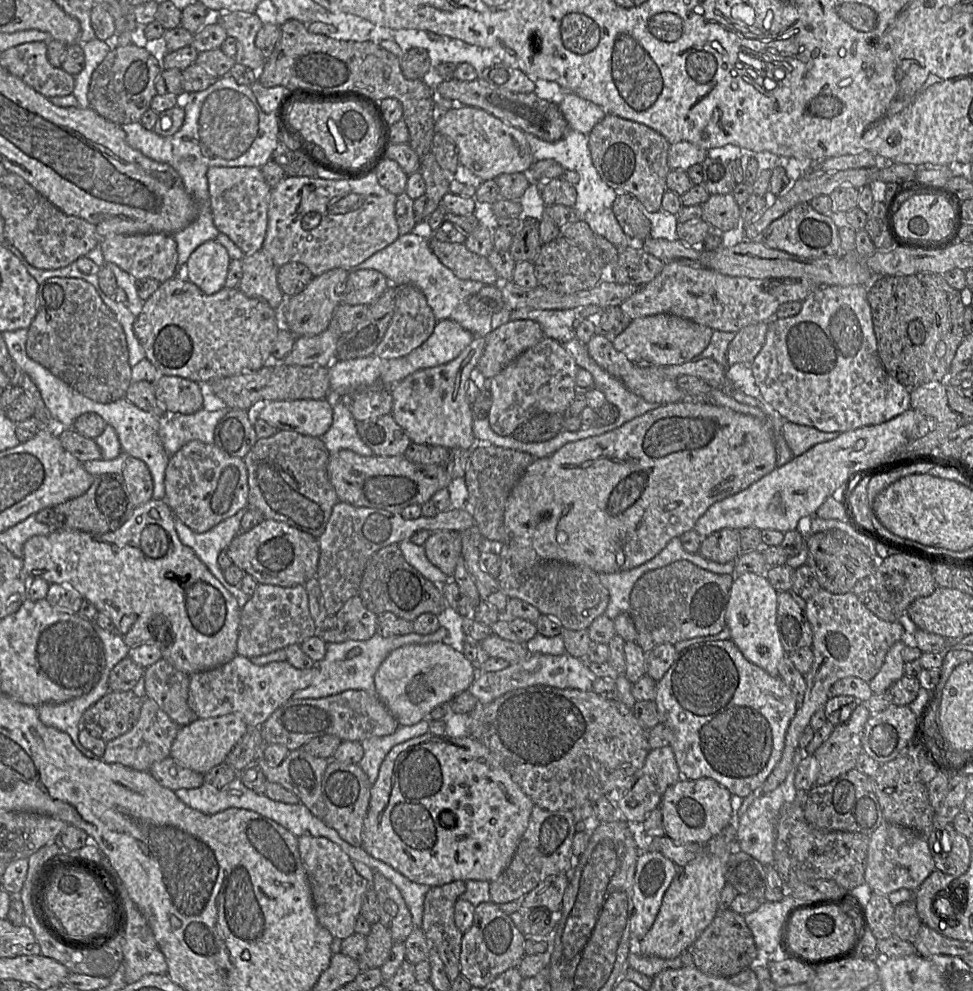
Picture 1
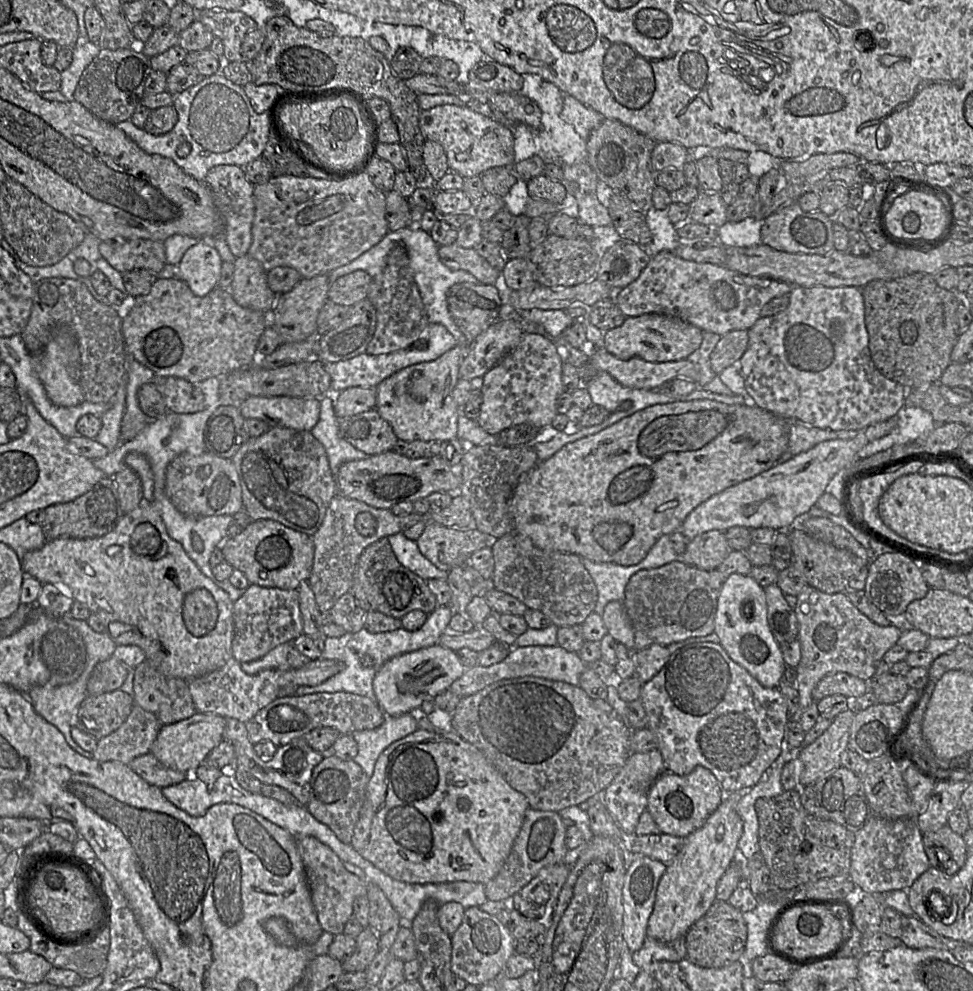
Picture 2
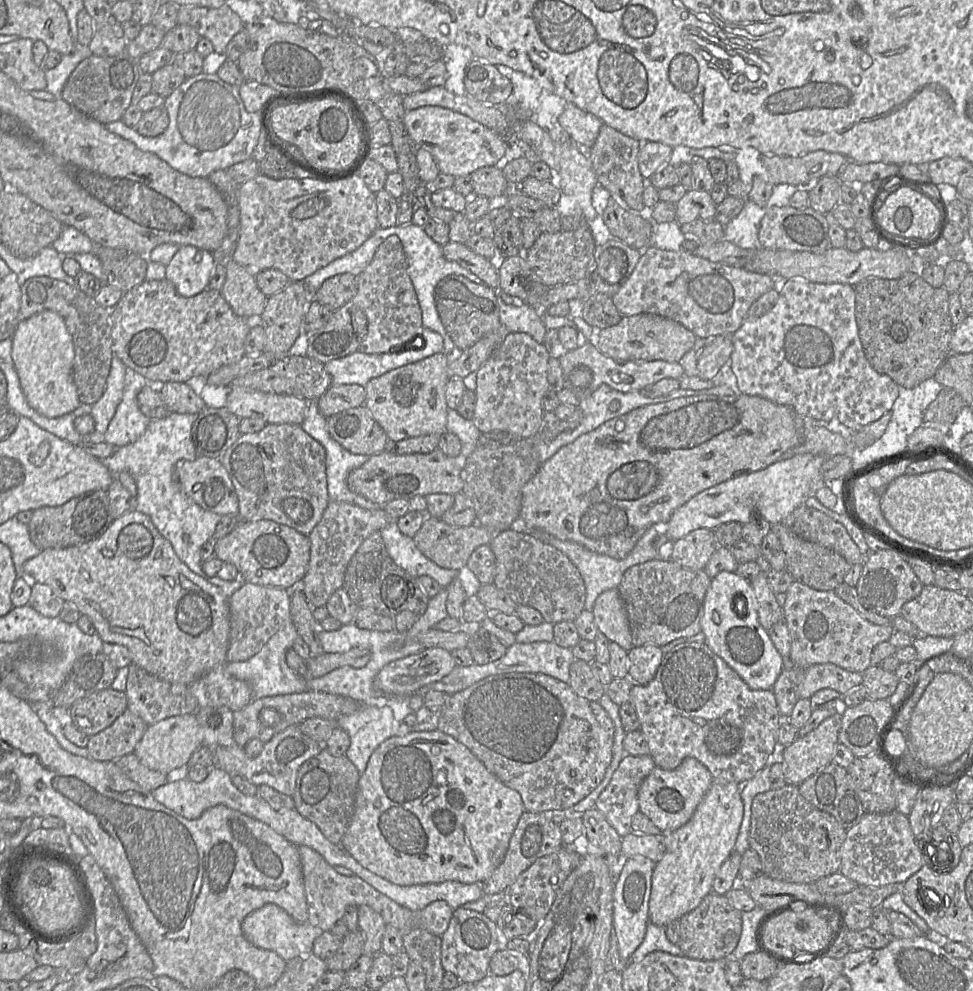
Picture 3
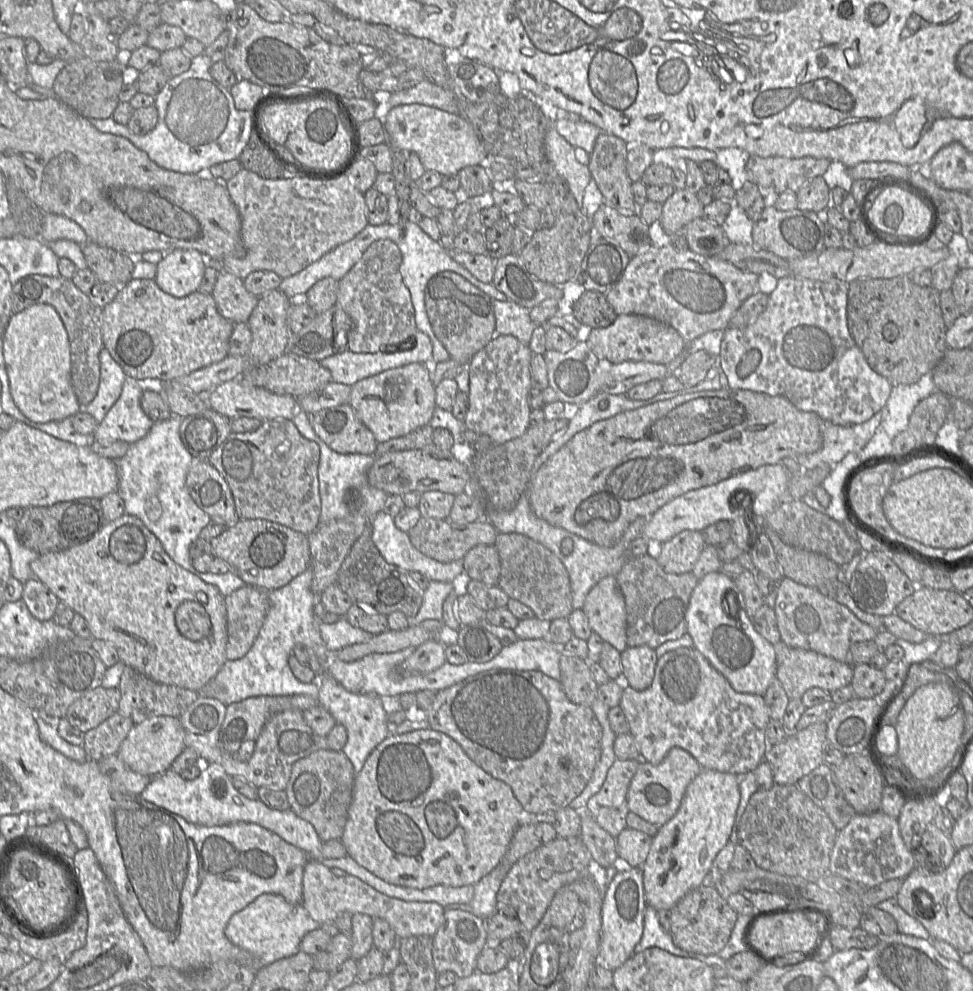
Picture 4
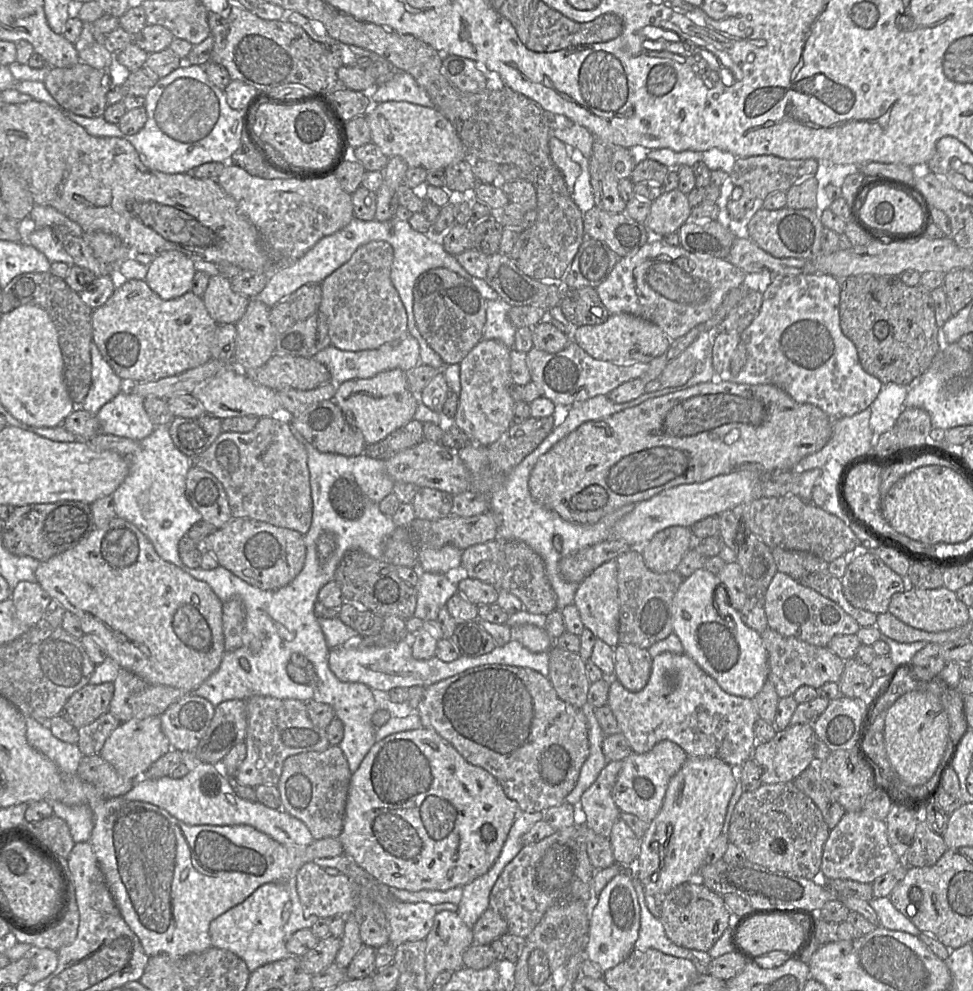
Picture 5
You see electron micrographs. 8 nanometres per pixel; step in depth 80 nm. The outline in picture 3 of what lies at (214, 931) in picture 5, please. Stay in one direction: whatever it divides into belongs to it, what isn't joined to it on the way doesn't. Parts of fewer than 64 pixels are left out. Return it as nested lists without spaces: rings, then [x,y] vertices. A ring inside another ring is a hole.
[[[268,903],[248,914],[241,924],[244,937],[254,946],[270,950],[286,962],[295,957],[312,954],[314,940],[323,930],[309,922],[297,923],[284,909],[273,903]]]

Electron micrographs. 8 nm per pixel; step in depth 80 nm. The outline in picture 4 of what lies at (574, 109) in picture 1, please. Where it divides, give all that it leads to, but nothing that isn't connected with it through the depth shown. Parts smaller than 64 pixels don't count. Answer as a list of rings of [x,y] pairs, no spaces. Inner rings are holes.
[[[570,114],[558,119],[554,127],[573,147],[585,150],[589,155],[601,132],[596,125]]]

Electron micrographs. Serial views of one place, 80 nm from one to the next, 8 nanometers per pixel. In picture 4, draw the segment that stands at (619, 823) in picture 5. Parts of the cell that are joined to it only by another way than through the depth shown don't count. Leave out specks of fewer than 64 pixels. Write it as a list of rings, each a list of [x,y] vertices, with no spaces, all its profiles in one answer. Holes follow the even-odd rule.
[[[626,827],[615,840],[620,866],[640,868],[648,856],[653,837]]]

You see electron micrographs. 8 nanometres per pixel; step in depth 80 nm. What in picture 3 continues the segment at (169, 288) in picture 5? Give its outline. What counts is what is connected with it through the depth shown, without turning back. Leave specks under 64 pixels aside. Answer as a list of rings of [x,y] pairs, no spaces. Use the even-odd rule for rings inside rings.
[[[193,245],[180,246],[166,265],[166,279],[184,297],[195,296],[208,288],[216,263],[213,252]]]

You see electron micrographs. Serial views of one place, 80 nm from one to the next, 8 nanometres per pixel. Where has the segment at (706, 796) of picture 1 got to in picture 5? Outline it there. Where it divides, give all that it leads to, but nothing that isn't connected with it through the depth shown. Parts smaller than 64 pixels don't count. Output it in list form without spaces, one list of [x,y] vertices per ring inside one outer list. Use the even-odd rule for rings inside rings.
[[[669,740],[658,742],[650,751],[643,754],[632,752],[622,760],[621,770],[612,790],[613,800],[618,809],[621,812],[633,814],[648,823],[652,822],[661,809],[670,779],[678,772],[688,758],[689,756],[680,746]]]

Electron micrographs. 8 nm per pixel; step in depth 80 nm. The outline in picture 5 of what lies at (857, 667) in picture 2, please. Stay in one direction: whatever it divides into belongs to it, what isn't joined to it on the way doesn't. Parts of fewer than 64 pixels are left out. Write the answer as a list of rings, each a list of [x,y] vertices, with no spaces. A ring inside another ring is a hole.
[[[780,571],[775,573],[770,582],[763,605],[769,628],[783,636],[794,637],[819,647],[826,647],[836,635],[856,634],[860,629],[857,621],[837,603]]]

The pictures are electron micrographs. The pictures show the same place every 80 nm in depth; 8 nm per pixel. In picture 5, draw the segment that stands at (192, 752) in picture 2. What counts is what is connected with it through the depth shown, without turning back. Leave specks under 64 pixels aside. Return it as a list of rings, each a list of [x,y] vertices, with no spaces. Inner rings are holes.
[[[160,716],[121,723],[105,741],[99,756],[125,778],[138,780],[158,758],[168,753],[171,745],[161,729]]]

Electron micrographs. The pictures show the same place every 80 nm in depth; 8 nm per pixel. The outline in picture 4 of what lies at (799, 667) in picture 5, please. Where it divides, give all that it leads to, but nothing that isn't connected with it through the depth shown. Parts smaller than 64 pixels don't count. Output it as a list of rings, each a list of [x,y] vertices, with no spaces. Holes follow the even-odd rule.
[[[782,640],[773,644],[773,648],[776,654],[775,677],[780,681],[789,699],[800,699],[813,687],[830,692],[850,685],[853,677],[853,665],[850,663],[843,663],[811,650],[790,647]]]

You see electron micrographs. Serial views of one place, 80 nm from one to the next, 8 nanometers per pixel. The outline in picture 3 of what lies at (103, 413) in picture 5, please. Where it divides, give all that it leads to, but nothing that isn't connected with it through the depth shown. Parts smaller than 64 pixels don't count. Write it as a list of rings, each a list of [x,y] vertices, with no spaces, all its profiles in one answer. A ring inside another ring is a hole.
[[[127,367],[122,401],[109,423],[104,442],[116,448],[135,442],[146,430],[151,419],[142,413],[137,396],[149,380]]]

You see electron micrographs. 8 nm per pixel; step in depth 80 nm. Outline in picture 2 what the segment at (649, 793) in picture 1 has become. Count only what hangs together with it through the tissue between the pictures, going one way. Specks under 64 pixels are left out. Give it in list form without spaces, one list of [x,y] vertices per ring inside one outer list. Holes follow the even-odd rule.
[[[658,749],[646,753],[631,753],[625,765],[604,790],[602,802],[624,836],[633,836],[640,815],[647,811],[648,792],[656,779],[666,772]]]

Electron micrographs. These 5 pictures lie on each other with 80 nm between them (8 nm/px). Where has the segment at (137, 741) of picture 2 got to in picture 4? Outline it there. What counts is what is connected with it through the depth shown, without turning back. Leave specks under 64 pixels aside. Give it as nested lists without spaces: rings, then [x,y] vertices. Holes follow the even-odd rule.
[[[115,713],[97,727],[84,733],[83,749],[88,759],[98,761],[116,755],[134,722]]]

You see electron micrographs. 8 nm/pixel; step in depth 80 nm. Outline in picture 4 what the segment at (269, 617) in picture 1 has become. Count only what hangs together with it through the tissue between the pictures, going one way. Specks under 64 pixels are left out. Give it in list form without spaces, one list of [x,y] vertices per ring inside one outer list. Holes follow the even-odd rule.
[[[246,584],[225,597],[226,660],[240,659],[252,647],[269,608],[267,591]]]

